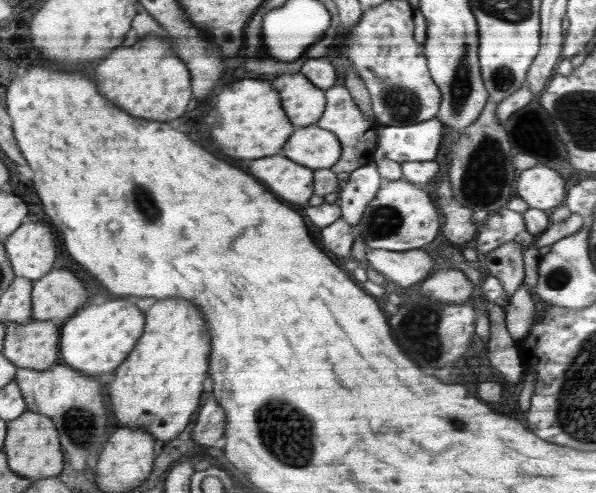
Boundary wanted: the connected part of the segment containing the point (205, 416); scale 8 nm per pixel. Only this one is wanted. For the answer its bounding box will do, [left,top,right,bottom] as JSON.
[192,396,226,446]

